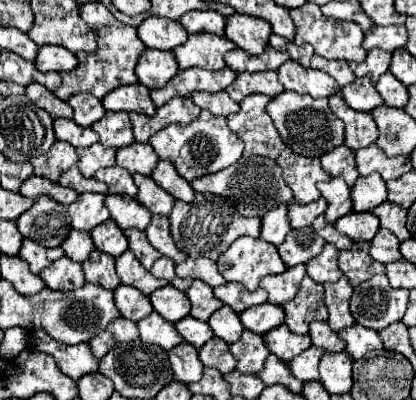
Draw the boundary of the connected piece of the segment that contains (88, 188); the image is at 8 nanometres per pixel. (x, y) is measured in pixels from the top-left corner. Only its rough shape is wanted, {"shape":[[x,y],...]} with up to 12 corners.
{"shape":[[77,168],[63,172],[59,184],[83,192],[107,194],[103,182],[81,176]]}

